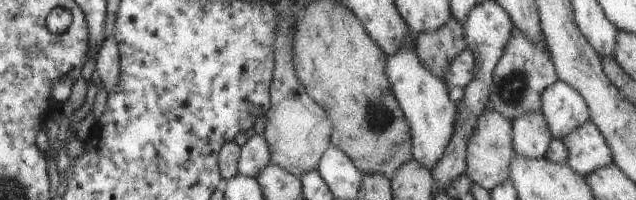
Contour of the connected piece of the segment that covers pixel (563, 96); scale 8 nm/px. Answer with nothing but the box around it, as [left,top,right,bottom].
[541,79,590,139]

